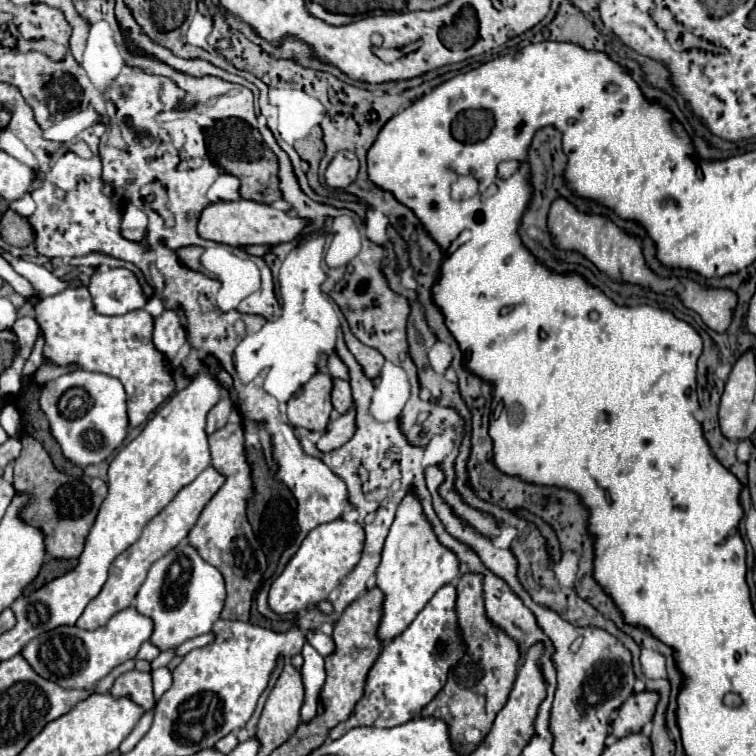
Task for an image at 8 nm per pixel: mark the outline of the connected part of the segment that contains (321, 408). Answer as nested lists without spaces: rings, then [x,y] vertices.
[[[330,372],[314,374],[290,400],[288,400],[288,422],[296,428],[304,426],[314,432],[326,432],[330,422],[330,412],[334,410],[330,402],[332,376]]]

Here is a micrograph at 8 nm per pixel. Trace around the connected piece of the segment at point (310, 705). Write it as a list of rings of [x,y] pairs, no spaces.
[[[304,644],[302,656],[304,656],[304,666],[300,672],[302,672],[304,686],[306,686],[306,698],[304,698],[304,706],[302,706],[302,722],[310,722],[316,716],[318,694],[324,686],[326,670],[324,670],[324,658],[310,644]]]

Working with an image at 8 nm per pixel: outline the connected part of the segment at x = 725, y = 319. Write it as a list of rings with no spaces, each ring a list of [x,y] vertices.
[[[686,280],[682,292],[678,294],[684,306],[698,312],[704,324],[716,332],[724,332],[730,322],[734,308],[738,304],[738,294],[728,288],[708,288],[694,280]]]

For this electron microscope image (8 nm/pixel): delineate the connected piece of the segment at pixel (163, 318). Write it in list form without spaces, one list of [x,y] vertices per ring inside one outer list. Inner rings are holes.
[[[164,310],[154,322],[154,344],[170,360],[176,358],[178,348],[186,342],[186,330],[180,324],[176,310]]]

